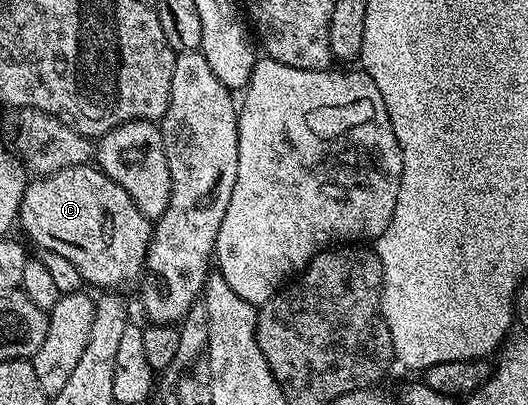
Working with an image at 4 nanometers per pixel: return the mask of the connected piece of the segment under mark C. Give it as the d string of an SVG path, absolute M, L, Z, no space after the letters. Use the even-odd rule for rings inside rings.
M85 164L33 177L24 187L18 226L24 229L25 236L34 245L40 246L41 251L49 250L58 256L66 256L66 260L70 260L70 264L78 268L81 279L87 285L89 282L92 286L101 286L101 291L116 292L124 288L120 286L128 286L132 281L133 285L143 275L153 223L139 211L126 189L95 165Z

